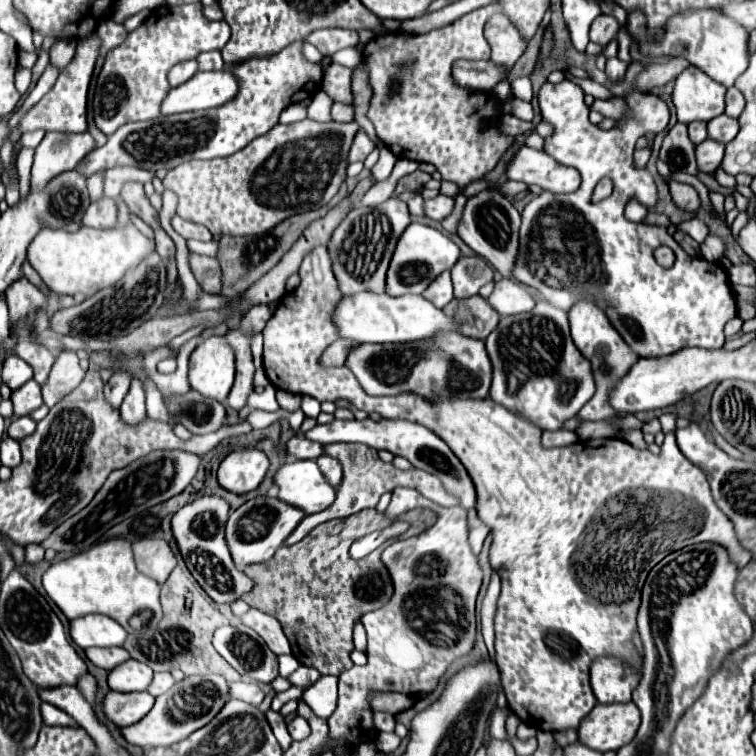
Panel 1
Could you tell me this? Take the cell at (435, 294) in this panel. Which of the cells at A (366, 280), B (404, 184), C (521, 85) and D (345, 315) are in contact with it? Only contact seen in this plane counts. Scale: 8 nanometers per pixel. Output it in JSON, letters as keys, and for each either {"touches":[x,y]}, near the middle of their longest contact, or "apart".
{"A":"apart","B":"apart","C":"apart","D":{"touches":[431,302]}}

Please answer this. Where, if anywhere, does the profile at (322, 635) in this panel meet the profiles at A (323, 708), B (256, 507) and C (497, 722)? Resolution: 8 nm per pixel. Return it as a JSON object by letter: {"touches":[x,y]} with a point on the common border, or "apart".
{"A":{"touches":[329,674]},"B":{"touches":[262,561]},"C":"apart"}

